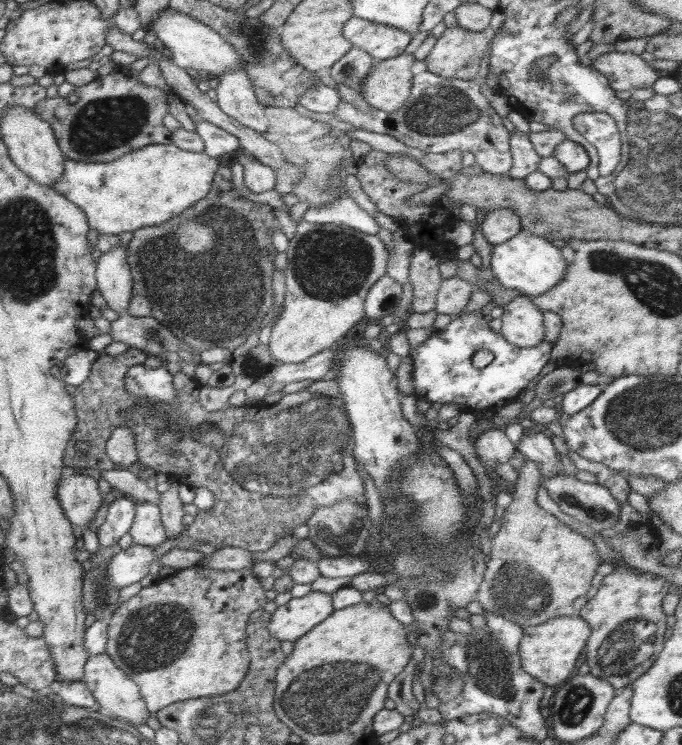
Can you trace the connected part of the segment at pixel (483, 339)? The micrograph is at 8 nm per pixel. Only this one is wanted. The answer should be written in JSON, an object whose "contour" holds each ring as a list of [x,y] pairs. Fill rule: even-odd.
{"contour":[[[480,309],[472,312],[462,312],[458,318],[453,317],[452,321],[444,327],[437,329],[426,341],[410,351],[409,357],[413,360],[414,370],[412,373],[412,388],[420,400],[438,402],[438,404],[456,404],[460,411],[471,412],[476,415],[482,410],[498,411],[503,406],[516,400],[520,393],[526,390],[527,386],[540,374],[544,365],[550,361],[552,346],[560,336],[562,330],[562,317],[546,310],[544,315],[544,342],[538,346],[519,347],[508,342],[499,332],[494,332],[488,326],[488,321]],[[478,350],[490,350],[494,354],[493,361],[484,368],[475,368],[472,365],[472,356]]]}

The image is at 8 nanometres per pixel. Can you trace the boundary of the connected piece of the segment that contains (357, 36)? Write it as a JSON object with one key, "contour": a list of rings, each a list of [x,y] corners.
{"contour":[[[352,16],[345,22],[342,34],[354,47],[361,48],[370,56],[382,61],[404,53],[412,38],[404,30],[357,16]]]}

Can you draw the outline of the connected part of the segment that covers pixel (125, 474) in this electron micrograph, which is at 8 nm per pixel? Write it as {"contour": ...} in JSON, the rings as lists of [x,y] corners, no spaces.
{"contour":[[[104,468],[100,471],[103,478],[102,482],[108,482],[118,493],[144,503],[156,505],[160,502],[161,493],[157,489],[148,488],[146,481],[137,477],[136,474],[125,469],[114,468]]]}

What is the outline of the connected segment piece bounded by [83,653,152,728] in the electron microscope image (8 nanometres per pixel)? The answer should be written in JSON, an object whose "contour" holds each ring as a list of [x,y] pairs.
{"contour":[[[106,653],[89,656],[85,665],[83,682],[98,701],[100,712],[112,718],[117,718],[137,728],[138,725],[145,724],[147,718],[152,715],[145,706],[145,700],[142,700],[139,686],[124,672],[121,672]]]}

